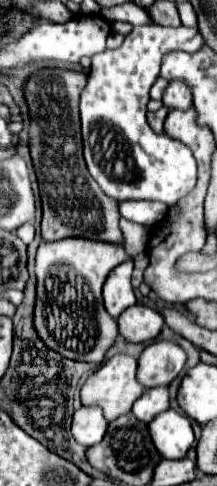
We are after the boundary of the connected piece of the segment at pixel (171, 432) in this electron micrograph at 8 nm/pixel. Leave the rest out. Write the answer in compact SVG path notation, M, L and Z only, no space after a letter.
M168 408L166 412L160 412L148 424L148 430L162 458L184 458L188 448L194 442L194 432L188 416L172 408Z

